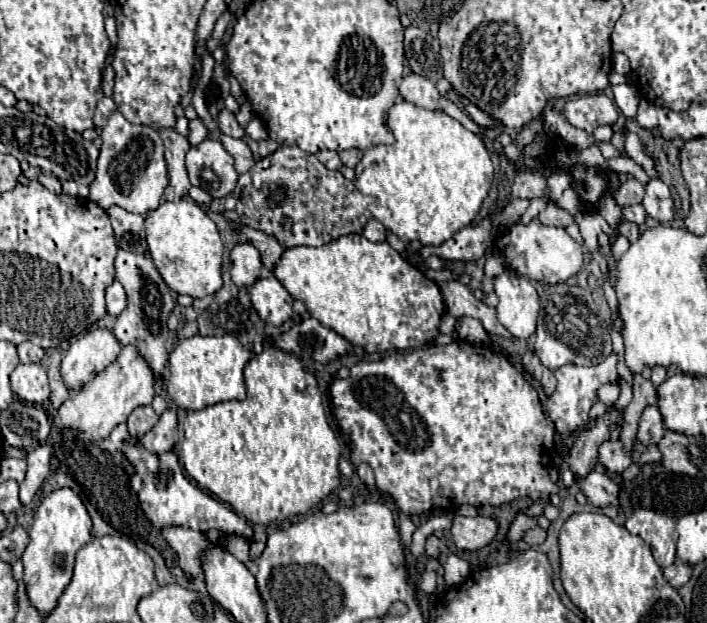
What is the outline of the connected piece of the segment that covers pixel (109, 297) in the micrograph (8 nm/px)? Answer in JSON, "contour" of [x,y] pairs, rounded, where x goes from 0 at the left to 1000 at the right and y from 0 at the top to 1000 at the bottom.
{"contour":[[[163,449],[151,465],[149,465],[149,482],[151,482],[151,501],[157,507],[168,507],[177,491],[180,491],[180,475],[177,475],[177,465],[174,459]]]}

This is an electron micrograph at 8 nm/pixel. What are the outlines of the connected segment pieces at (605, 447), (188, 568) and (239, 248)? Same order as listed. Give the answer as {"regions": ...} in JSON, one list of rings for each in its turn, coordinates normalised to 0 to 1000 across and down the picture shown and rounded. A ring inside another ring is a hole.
{"regions":[[[[859,706],[847,716],[847,742],[861,761],[878,761],[893,745],[893,735],[881,729],[881,716],[876,706]]],[[[253,844],[233,848],[228,857],[239,870],[239,876],[250,886],[256,915],[264,925],[279,925],[284,918],[281,889],[284,889],[287,880],[296,876],[296,867],[290,864],[290,857],[276,854],[276,851],[262,851],[262,848],[253,848]]],[[[338,388],[327,401],[327,446],[338,459],[355,459],[366,446],[369,411],[355,388]]]]}

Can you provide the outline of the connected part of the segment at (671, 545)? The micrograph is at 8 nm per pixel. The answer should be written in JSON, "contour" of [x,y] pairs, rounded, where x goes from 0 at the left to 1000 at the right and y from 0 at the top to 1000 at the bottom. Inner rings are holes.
{"contour":[[[904,815],[887,831],[887,851],[893,857],[907,860],[924,886],[924,896],[932,909],[949,909],[955,902],[955,835],[943,825],[932,825],[926,819]]]}

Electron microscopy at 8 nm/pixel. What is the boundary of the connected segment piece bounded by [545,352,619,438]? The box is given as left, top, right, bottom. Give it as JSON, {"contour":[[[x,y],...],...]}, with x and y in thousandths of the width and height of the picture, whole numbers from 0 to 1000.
{"contour":[[[867,565],[853,584],[844,584],[844,587],[799,584],[796,591],[785,594],[785,607],[788,607],[788,623],[775,637],[771,657],[775,669],[785,684],[785,690],[791,693],[791,700],[793,703],[808,703],[808,700],[816,697],[816,690],[822,690],[825,684],[830,684],[830,677],[833,677],[833,658],[844,645],[847,623],[856,620],[856,616],[864,616],[864,613],[876,613],[873,568]]]}

